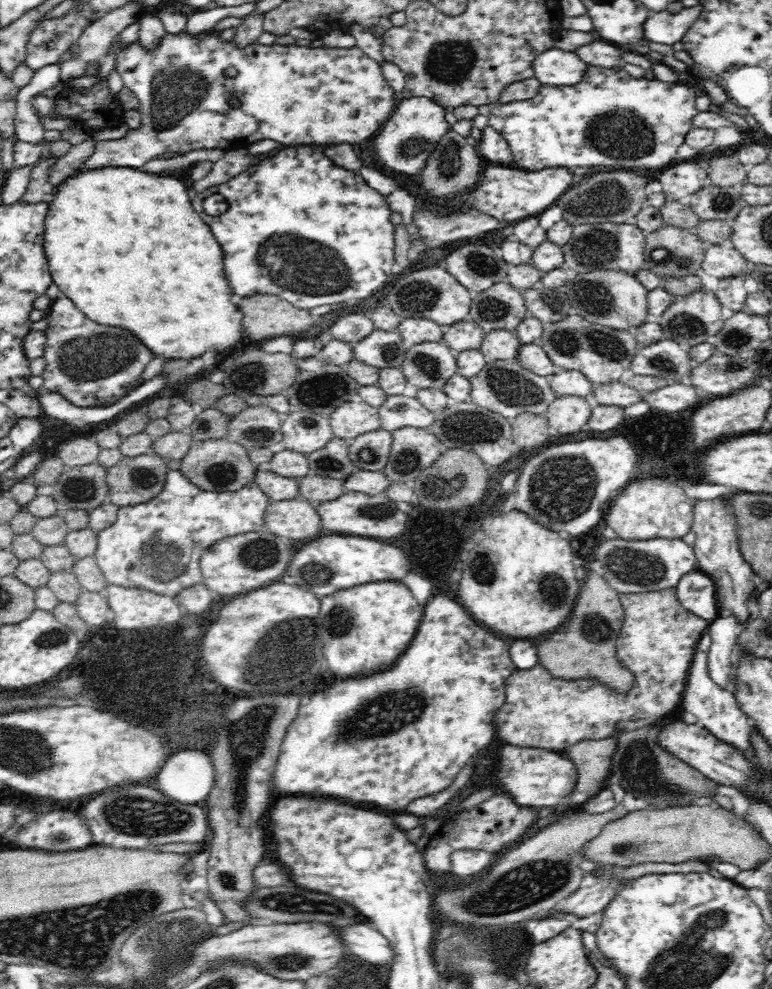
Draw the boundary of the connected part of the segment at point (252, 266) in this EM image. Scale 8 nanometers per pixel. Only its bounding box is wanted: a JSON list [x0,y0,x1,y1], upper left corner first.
[192,145,395,310]

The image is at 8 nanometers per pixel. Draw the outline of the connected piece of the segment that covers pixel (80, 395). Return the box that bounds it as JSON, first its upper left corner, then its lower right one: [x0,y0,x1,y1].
[42,297,154,407]

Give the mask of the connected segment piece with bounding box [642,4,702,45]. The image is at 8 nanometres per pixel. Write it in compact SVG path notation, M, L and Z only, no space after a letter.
M698 4L696 8L684 8L678 14L670 14L666 10L658 14L650 14L642 26L644 38L659 44L673 45L680 42L682 36L692 26L692 22L700 16L700 12L702 12L702 4Z

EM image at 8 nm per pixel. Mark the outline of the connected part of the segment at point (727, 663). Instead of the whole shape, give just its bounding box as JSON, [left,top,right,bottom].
[707,613,744,689]

